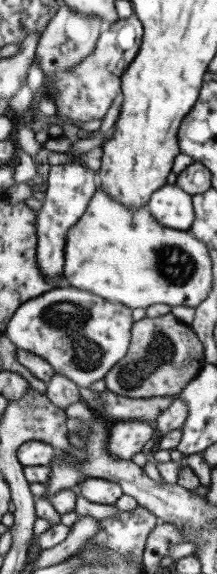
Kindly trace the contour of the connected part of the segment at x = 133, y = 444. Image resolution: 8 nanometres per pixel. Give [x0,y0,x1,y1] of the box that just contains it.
[106,420,155,460]

